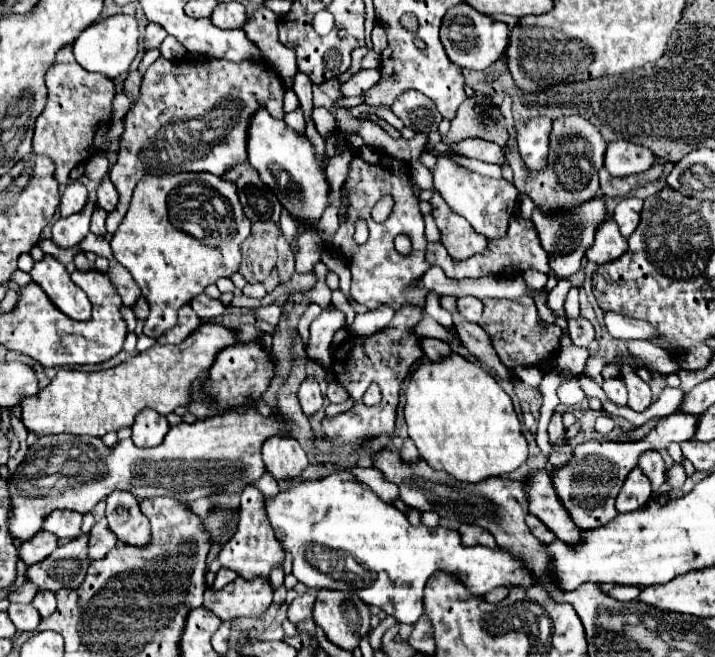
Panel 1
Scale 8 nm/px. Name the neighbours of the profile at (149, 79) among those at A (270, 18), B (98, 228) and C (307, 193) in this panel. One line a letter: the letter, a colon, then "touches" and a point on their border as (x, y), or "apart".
A: touches (272, 68)
B: touches (105, 223)
C: touches (250, 125)

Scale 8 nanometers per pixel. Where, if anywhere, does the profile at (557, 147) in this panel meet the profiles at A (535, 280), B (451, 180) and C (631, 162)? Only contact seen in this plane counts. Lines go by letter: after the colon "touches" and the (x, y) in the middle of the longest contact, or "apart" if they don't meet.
A: apart
B: touches (515, 187)
C: touches (604, 154)

